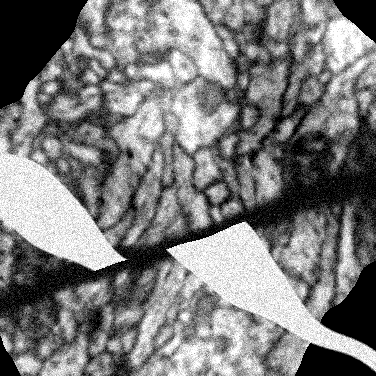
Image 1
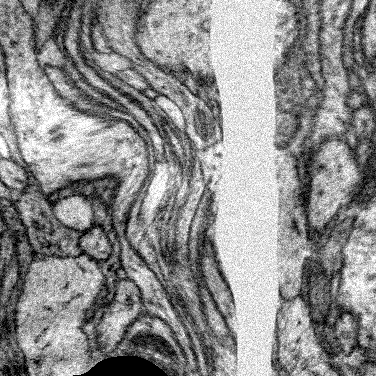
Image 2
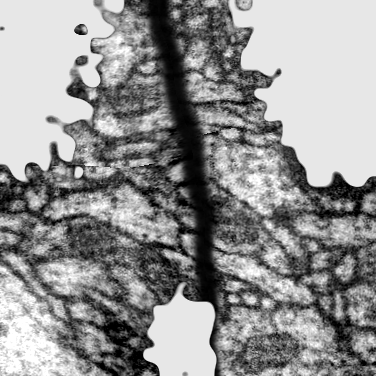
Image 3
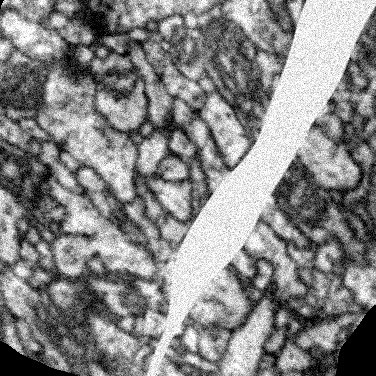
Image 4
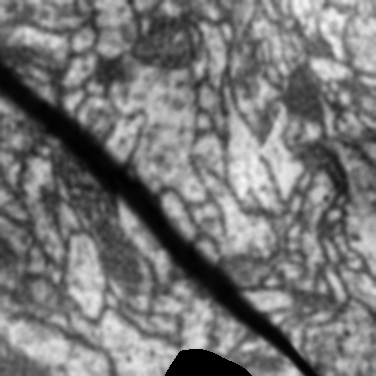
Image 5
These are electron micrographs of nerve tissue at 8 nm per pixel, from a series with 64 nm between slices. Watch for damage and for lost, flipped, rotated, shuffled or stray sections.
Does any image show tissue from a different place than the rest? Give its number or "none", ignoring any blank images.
2

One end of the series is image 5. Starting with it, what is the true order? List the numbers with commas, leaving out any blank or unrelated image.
5, 4, 1, 3

